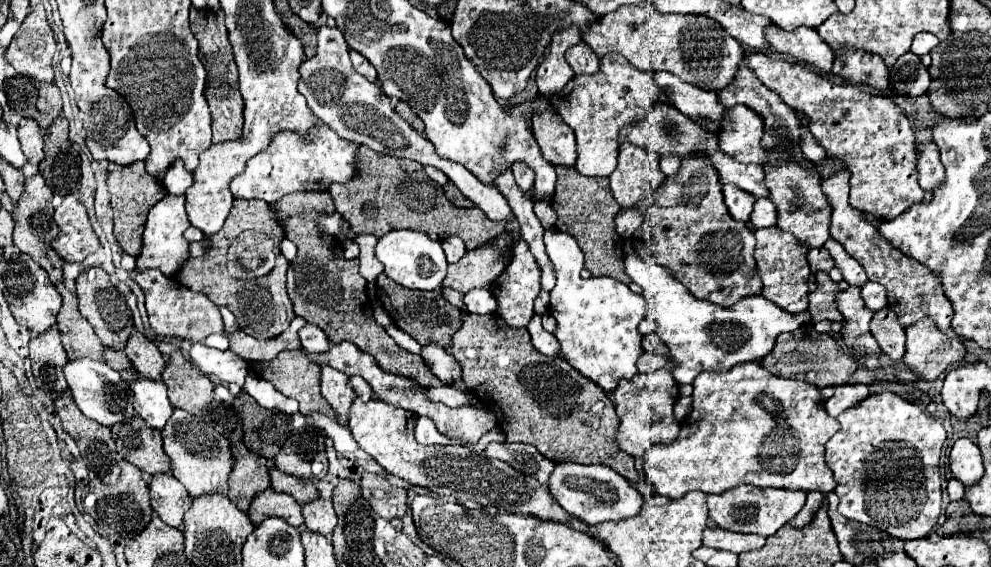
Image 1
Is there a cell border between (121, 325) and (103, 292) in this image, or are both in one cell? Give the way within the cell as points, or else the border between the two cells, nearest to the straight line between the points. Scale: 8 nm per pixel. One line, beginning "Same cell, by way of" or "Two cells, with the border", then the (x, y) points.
Same cell, by way of (104, 312)

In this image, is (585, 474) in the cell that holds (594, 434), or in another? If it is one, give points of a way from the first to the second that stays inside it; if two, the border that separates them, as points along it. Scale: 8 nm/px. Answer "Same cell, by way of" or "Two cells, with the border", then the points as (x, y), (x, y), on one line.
Two cells, with the border (555, 464), (568, 462), (579, 463), (580, 465), (607, 465), (616, 473), (622, 475), (622, 477), (625, 477), (631, 484), (636, 485)

